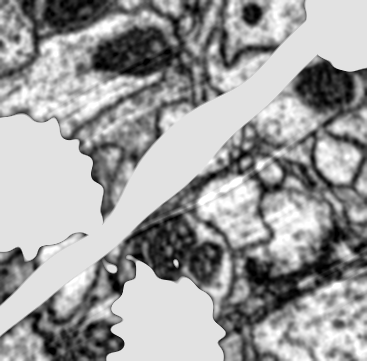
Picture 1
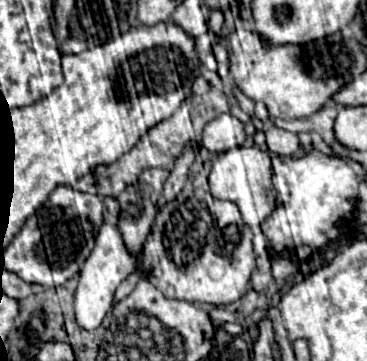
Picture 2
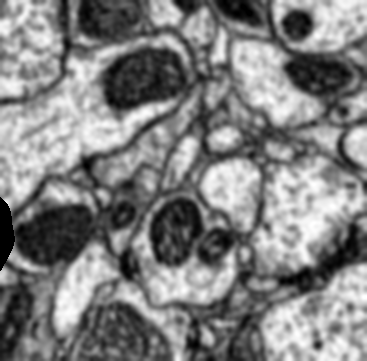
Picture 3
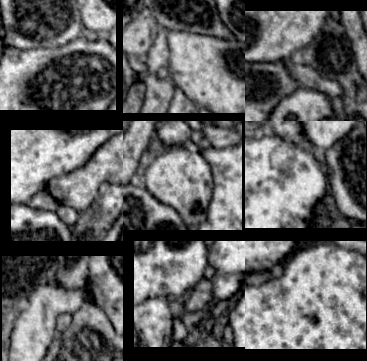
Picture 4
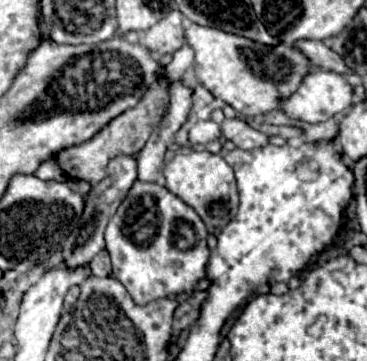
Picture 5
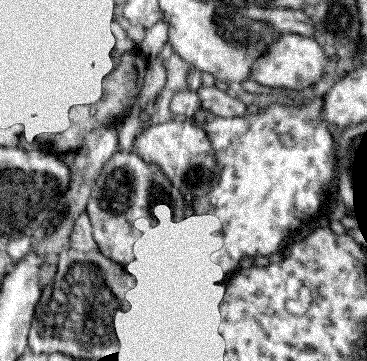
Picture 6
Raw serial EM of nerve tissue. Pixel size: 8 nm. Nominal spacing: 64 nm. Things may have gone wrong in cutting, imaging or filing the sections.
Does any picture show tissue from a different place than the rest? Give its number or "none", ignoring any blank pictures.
none

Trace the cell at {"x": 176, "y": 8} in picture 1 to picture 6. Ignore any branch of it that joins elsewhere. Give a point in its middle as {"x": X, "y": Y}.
{"x": 143, "y": 11}

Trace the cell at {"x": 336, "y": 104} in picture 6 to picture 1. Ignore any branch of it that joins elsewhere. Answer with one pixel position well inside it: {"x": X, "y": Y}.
{"x": 336, "y": 161}

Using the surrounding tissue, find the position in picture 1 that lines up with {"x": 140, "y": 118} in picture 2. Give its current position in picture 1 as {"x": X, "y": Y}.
{"x": 100, "y": 95}

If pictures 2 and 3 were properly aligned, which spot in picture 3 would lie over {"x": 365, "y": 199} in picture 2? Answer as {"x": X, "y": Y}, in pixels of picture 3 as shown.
{"x": 357, "y": 221}

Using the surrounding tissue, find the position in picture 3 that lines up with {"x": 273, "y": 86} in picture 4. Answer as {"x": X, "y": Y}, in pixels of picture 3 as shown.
{"x": 327, "y": 76}

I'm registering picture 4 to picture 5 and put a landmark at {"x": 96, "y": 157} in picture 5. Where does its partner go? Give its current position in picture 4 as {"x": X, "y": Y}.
{"x": 83, "y": 181}

